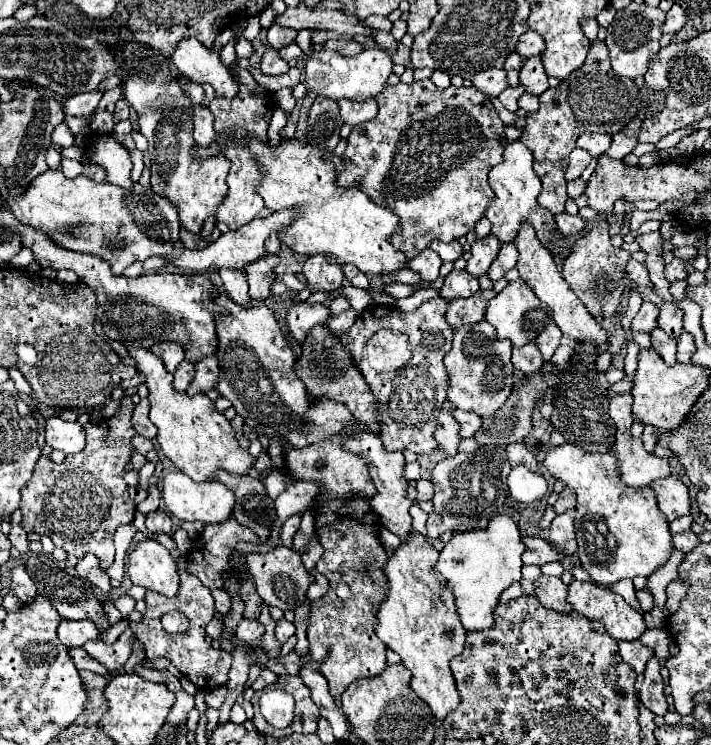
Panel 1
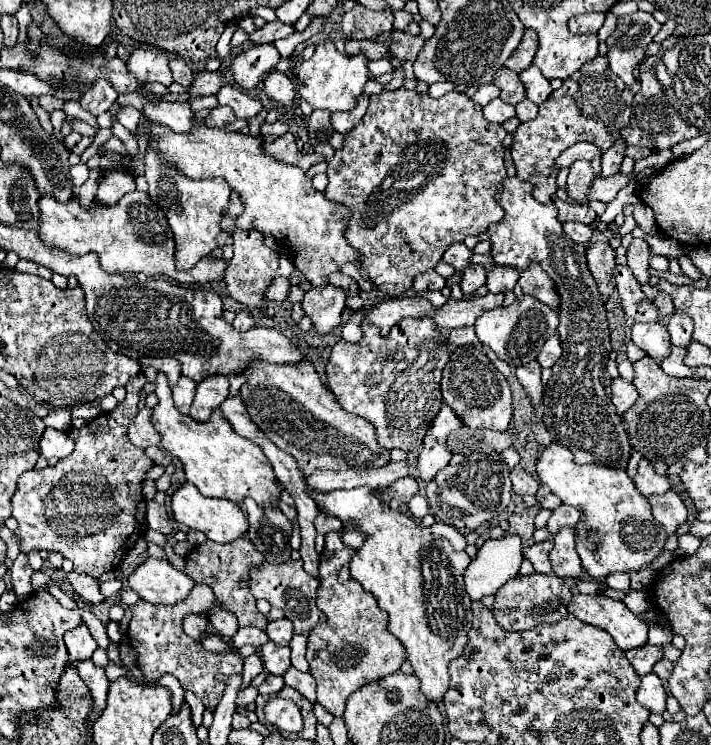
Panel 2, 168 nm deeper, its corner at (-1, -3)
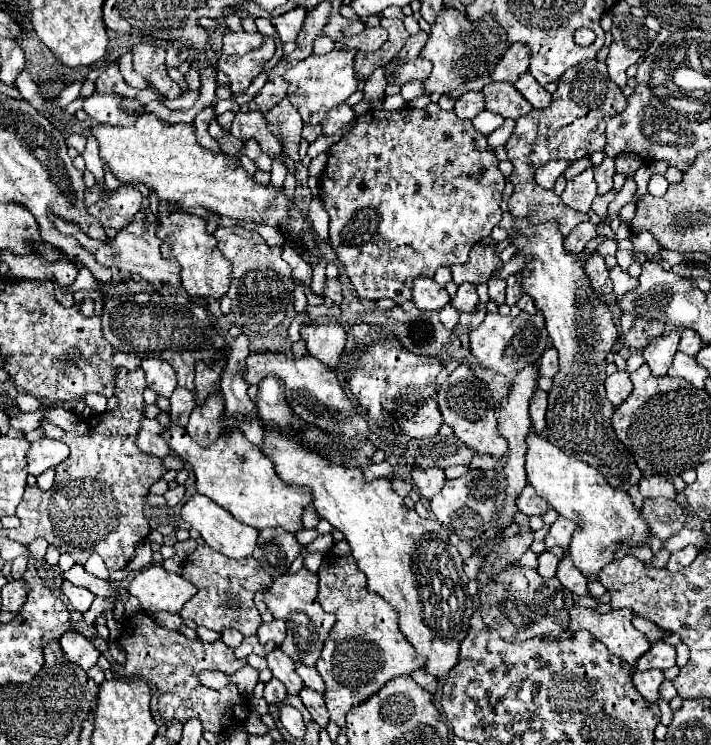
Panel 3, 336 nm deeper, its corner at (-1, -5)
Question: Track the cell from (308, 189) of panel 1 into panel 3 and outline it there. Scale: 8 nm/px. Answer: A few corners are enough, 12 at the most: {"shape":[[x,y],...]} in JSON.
{"shape":[[143,112],[99,124],[101,158],[123,182],[231,220],[293,230],[327,260],[285,190],[255,182],[229,154],[199,146],[193,124]]}

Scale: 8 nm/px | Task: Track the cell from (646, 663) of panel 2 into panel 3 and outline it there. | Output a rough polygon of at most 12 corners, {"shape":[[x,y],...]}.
{"shape":[[661,642],[637,660],[637,670],[675,666],[675,648]]}

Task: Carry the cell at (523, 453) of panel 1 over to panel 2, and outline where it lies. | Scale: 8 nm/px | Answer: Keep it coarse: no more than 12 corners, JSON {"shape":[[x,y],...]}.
{"shape":[[511,470],[513,492],[517,496],[535,496],[539,482],[521,470]]}

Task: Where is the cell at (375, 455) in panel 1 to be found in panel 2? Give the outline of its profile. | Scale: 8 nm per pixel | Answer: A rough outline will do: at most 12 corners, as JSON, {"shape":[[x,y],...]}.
{"shape":[[255,362],[241,398],[303,476],[389,462],[311,362]]}

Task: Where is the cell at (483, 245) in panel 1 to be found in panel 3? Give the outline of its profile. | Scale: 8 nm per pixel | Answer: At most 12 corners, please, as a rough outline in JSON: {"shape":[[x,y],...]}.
{"shape":[[461,284],[451,304],[473,312],[479,296],[473,284]]}

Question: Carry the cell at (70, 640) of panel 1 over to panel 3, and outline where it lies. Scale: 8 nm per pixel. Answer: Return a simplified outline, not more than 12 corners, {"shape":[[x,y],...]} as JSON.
{"shape":[[65,632],[59,644],[67,660],[95,666],[101,652],[81,632]]}

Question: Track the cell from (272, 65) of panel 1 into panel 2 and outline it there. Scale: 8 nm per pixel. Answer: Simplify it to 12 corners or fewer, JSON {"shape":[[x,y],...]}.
{"shape":[[273,72],[265,80],[265,94],[277,108],[291,110],[295,102],[293,82]]}

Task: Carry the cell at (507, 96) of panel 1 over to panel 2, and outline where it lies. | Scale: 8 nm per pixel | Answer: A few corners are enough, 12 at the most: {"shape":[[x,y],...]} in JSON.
{"shape":[[495,98],[483,108],[493,124],[515,116],[515,108]]}

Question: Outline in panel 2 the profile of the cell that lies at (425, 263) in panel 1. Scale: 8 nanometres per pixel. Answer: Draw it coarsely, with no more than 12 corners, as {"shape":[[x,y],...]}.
{"shape":[[435,270],[413,280],[413,292],[431,292],[445,286]]}

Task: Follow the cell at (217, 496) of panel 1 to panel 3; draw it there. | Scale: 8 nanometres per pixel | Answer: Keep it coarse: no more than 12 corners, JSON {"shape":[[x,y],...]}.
{"shape":[[193,494],[185,520],[217,552],[245,558],[253,552],[253,526]]}

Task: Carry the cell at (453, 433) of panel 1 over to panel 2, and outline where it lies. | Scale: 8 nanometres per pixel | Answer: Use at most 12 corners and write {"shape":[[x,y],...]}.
{"shape":[[425,436],[415,464],[423,482],[433,480],[451,460],[451,452]]}

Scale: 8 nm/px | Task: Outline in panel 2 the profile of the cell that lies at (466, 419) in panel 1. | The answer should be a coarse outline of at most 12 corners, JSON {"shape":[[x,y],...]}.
{"shape":[[443,404],[427,434],[445,440],[449,432],[463,428],[463,422]]}

